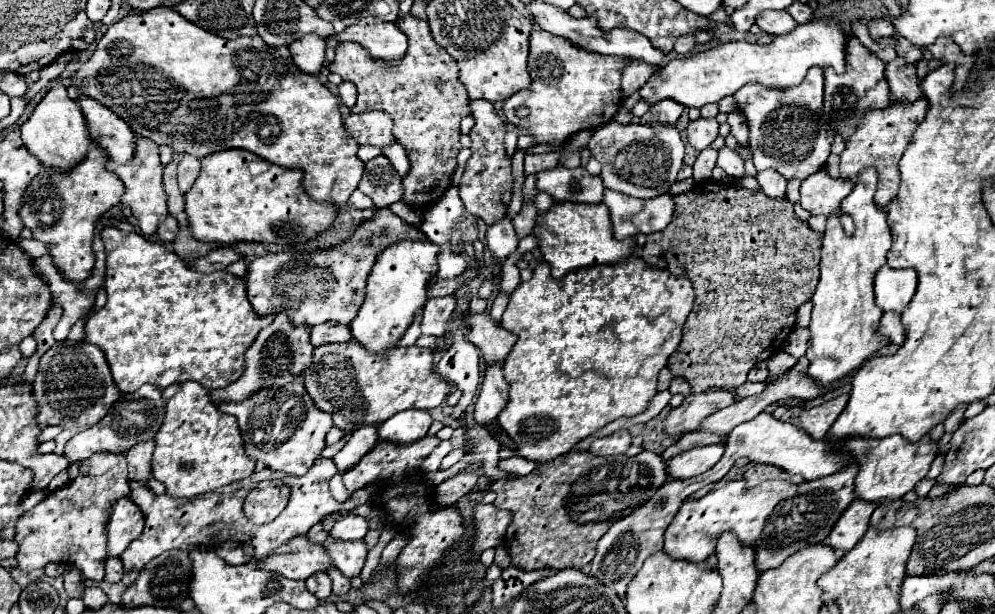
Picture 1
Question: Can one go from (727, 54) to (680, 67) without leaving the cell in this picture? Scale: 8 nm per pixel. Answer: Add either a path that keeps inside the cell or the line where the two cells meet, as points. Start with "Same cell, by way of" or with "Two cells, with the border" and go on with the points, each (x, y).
Same cell, by way of (703, 64)

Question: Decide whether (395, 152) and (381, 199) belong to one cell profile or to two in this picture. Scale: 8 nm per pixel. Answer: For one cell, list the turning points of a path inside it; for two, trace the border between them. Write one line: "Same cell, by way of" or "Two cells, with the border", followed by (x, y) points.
Two cells, with the border (382, 153), (383, 156), (389, 158), (389, 160), (393, 163), (393, 166), (398, 170), (398, 173), (400, 173), (402, 177)

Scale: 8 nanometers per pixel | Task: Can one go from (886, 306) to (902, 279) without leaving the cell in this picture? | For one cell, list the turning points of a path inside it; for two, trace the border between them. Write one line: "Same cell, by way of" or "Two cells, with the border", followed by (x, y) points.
Same cell, by way of (892, 292)

